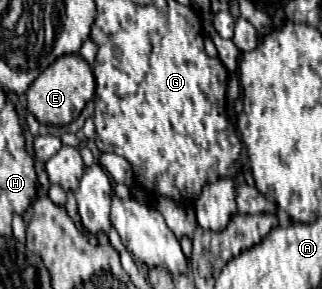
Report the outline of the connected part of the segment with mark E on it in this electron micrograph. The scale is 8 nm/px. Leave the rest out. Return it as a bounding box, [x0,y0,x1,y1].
[26,54,94,124]

